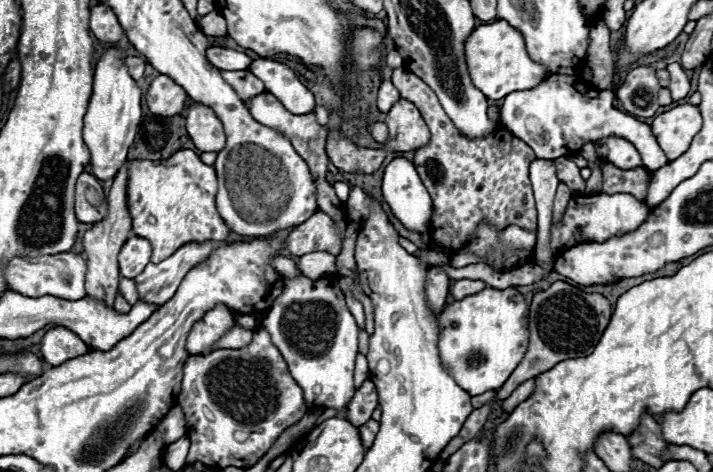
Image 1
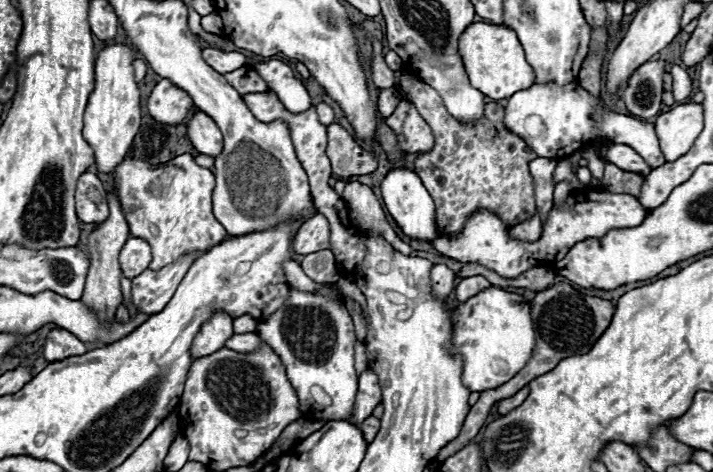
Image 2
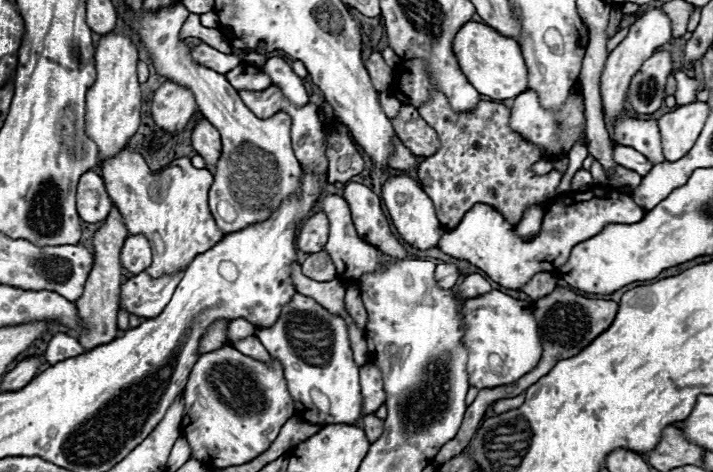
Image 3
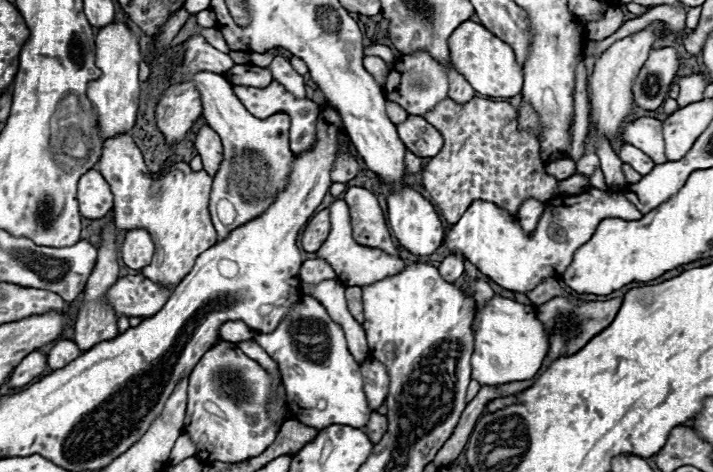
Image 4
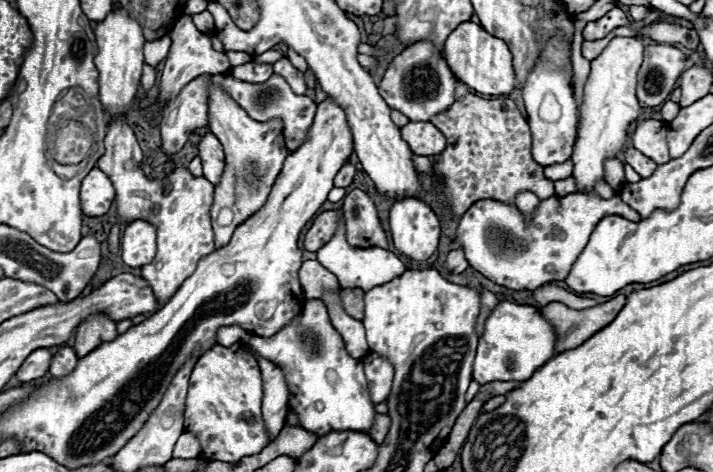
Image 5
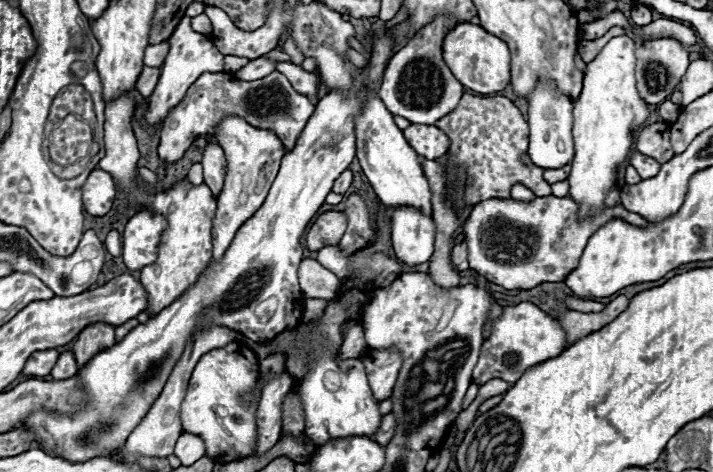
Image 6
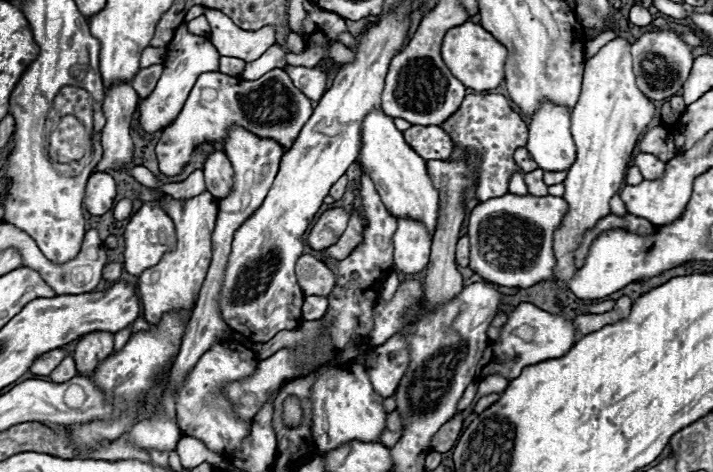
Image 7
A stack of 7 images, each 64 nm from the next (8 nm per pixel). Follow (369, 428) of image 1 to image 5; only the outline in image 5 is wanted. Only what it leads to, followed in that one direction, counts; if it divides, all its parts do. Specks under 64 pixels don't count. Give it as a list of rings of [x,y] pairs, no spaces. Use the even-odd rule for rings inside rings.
[[[376,414],[374,426],[372,426],[366,434],[370,434],[370,438],[372,438],[376,444],[382,444],[382,442],[384,442],[384,436],[388,434],[388,428],[390,428],[390,418],[388,418],[388,414]]]

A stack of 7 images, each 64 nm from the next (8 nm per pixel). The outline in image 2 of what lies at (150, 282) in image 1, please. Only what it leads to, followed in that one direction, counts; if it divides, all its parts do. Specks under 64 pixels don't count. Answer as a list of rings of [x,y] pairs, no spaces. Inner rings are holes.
[[[188,252],[182,254],[172,264],[162,266],[160,270],[146,268],[140,276],[132,278],[132,302],[138,306],[140,312],[156,314],[160,312],[168,300],[174,296],[178,284],[182,282],[184,274],[188,272],[190,264],[200,256],[202,252]]]

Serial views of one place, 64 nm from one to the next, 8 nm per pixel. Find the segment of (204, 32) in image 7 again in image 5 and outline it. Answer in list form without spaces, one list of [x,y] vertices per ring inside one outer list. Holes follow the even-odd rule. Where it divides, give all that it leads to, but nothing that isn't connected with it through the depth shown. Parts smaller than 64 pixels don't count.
[[[204,10],[200,14],[194,14],[192,20],[194,20],[194,24],[196,24],[196,28],[200,32],[210,32],[214,28],[214,18],[212,18],[212,14],[208,10]]]

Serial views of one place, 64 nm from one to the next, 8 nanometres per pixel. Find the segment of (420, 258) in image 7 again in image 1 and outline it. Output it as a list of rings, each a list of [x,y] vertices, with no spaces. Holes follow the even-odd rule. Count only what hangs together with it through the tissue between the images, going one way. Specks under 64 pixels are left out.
[[[394,158],[386,170],[384,170],[384,180],[382,180],[382,194],[384,200],[390,204],[392,214],[408,228],[414,232],[428,232],[428,220],[432,216],[432,200],[414,168],[414,164],[408,158]]]

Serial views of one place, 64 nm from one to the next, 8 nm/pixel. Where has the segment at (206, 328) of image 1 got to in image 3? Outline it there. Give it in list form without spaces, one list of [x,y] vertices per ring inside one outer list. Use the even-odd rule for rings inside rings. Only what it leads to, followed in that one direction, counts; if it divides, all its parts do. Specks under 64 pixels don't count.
[[[216,320],[214,324],[210,324],[210,328],[206,330],[206,334],[200,340],[198,346],[198,354],[208,354],[214,352],[218,348],[222,348],[228,342],[228,322],[226,320]]]

